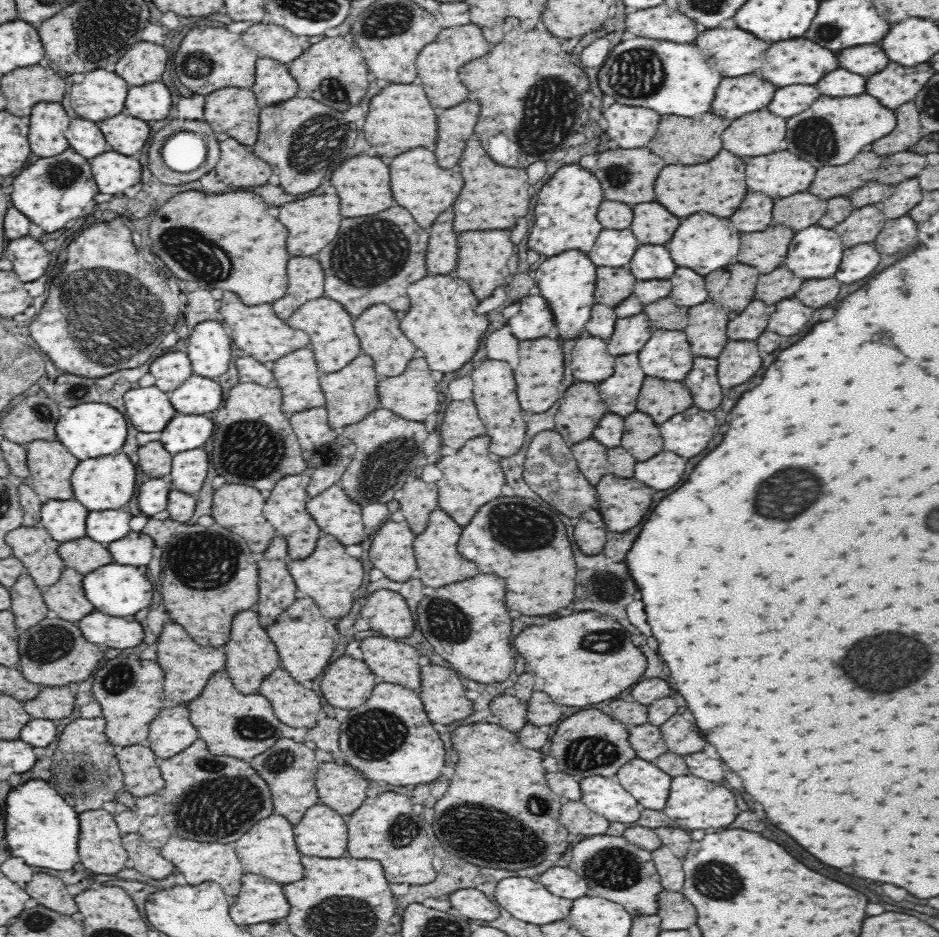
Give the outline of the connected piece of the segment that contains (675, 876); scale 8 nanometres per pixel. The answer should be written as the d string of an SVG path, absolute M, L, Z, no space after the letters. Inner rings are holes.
M664 844L651 855L663 889L680 892L684 886L683 861Z

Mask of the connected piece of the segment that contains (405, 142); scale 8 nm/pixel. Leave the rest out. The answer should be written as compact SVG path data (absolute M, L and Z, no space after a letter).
M417 82L390 84L370 102L370 112L364 124L366 140L376 146L380 156L398 156L408 148L436 144L436 114L426 98L424 87Z

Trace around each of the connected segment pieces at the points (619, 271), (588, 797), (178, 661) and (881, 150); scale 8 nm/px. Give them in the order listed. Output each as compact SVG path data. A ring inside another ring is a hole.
M597 267L595 300L604 306L614 307L633 294L637 281L627 267Z
M616 775L586 776L579 782L582 802L590 807L592 812L599 814L610 822L635 823L643 812L641 804L619 783Z
M170 622L170 624L163 626L160 640L158 640L158 664L162 666L166 678L164 680L164 694L168 700L190 702L196 696L200 696L208 678L224 666L224 660L226 660L226 656L220 650L196 644L180 624Z
M902 104L894 112L898 116L898 124L896 124L894 132L890 132L888 136L884 136L884 138L876 140L876 144L872 144L876 154L892 154L892 152L908 150L908 146L916 144L922 138L918 110L914 104Z

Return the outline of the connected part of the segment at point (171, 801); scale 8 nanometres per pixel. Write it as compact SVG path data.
M196 740L180 754L158 759L158 763L164 788L156 794L162 801L163 819L171 836L205 843L234 843L256 822L273 813L268 783L250 762L232 756L212 756L202 740Z

